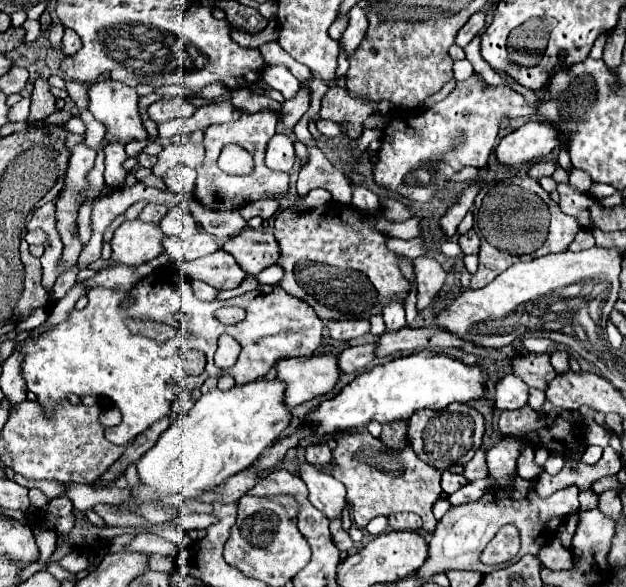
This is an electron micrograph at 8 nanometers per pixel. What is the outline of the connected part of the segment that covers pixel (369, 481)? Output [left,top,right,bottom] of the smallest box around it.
[330,433,442,531]

